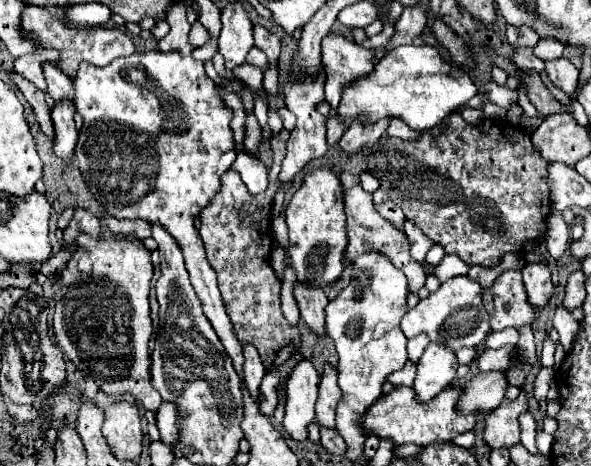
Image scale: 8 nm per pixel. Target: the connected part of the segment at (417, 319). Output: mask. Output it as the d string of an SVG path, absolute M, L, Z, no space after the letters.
M467 274L445 280L437 292L423 298L415 308L411 308L403 316L401 330L407 338L413 338L419 332L427 332L431 342L445 344L455 352L463 346L471 346L471 348L479 346L485 340L485 336L491 332L489 314L483 306L483 286L477 280L469 278Z

